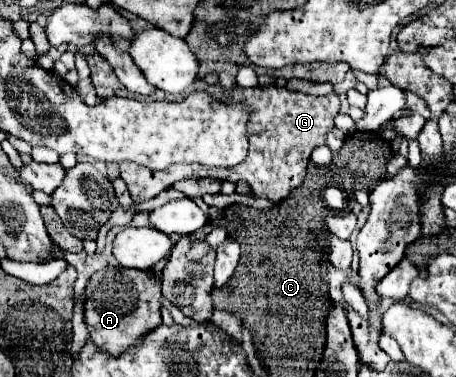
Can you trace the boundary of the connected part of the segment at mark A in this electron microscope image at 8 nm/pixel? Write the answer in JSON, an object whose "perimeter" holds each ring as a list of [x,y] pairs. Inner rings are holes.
{"perimeter":[[[101,269],[85,289],[85,325],[91,341],[109,355],[121,355],[133,343],[143,339],[147,331],[161,325],[161,285],[147,271],[139,269]]]}

